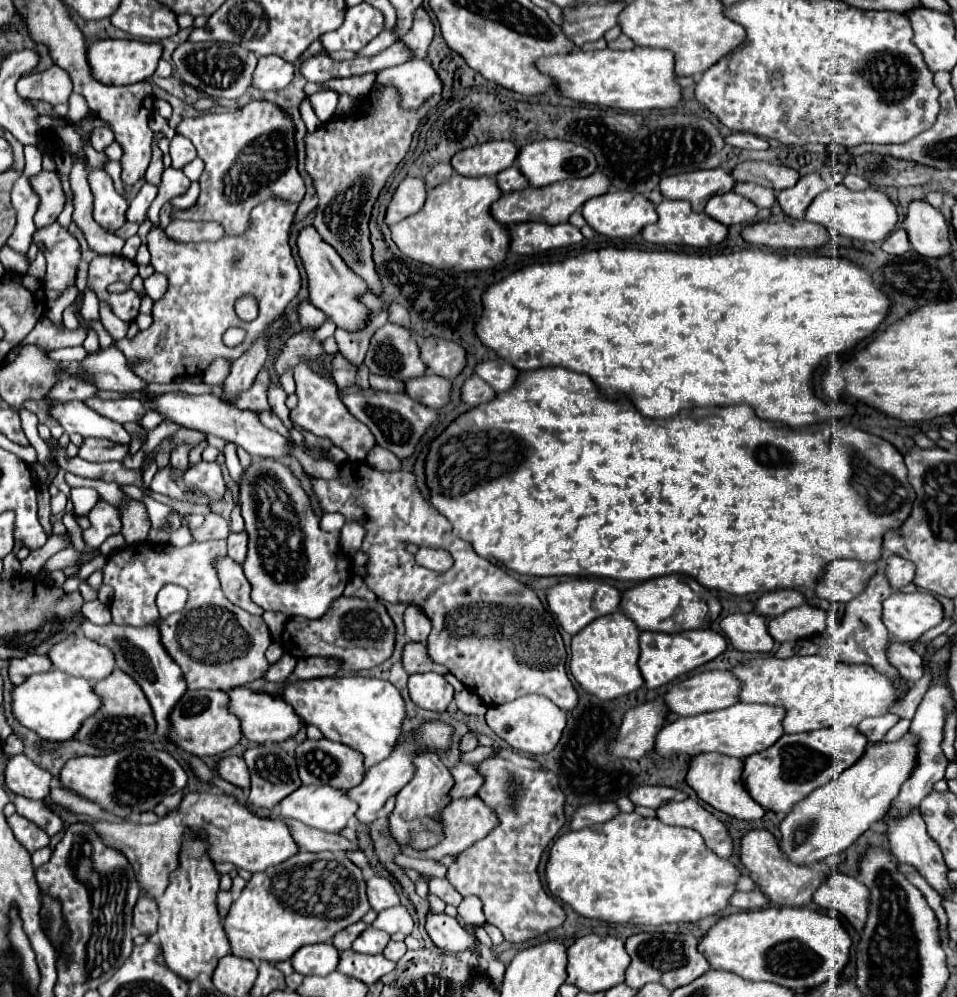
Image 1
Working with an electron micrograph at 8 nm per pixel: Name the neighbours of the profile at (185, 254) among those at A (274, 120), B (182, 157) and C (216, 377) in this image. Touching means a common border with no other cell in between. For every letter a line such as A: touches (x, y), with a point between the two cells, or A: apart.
A: touches (255, 207)
B: apart
C: touches (217, 359)

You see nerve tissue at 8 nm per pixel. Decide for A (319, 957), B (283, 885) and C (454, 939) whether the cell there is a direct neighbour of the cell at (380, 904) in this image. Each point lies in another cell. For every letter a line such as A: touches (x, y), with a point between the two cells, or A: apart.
A: apart
B: touches (366, 894)
C: apart

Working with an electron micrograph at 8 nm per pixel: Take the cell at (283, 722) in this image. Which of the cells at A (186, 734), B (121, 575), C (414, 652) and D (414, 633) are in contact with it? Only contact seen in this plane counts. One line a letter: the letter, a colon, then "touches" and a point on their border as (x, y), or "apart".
A: touches (234, 714)
B: touches (234, 687)
C: apart
D: apart

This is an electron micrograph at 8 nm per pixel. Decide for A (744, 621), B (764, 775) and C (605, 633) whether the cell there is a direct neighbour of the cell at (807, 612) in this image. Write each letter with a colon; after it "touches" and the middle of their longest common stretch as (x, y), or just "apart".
A: touches (769, 633)
B: apart
C: apart

